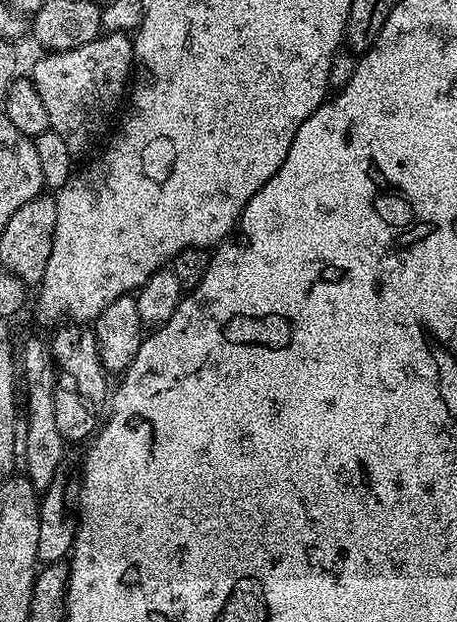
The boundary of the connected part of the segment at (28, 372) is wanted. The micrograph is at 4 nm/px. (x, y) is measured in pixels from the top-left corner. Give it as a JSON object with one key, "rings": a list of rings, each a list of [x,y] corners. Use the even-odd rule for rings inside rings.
{"rings":[[[32,337],[24,345],[24,350],[18,353],[18,373],[22,378],[22,397],[28,400],[28,430],[22,433],[22,469],[32,481],[32,486],[38,491],[51,487],[57,480],[60,464],[64,461],[64,436],[58,431],[58,422],[54,416],[54,387],[56,386],[56,362],[52,359],[52,351],[47,340],[39,341]]]}

